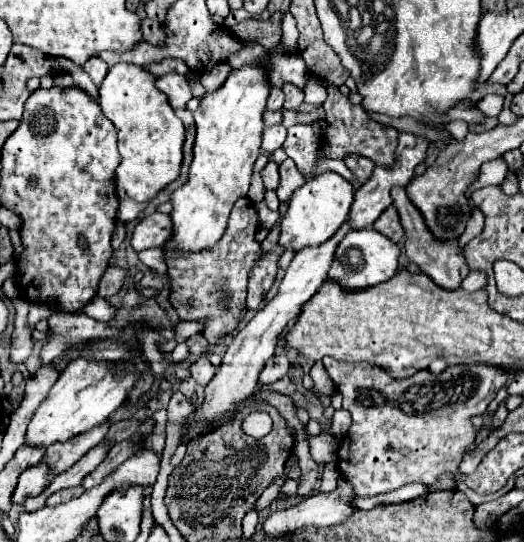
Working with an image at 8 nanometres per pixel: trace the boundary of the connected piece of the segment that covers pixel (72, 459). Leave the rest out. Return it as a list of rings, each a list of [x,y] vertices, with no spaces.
[[[106,421],[106,423],[102,423],[102,425],[94,427],[94,429],[90,429],[86,433],[82,433],[78,437],[72,437],[70,441],[64,441],[64,443],[58,441],[56,445],[50,445],[46,449],[44,461],[52,467],[52,477],[58,475],[60,471],[70,469],[90,447],[98,445],[106,437],[108,429],[110,429],[110,421]]]

